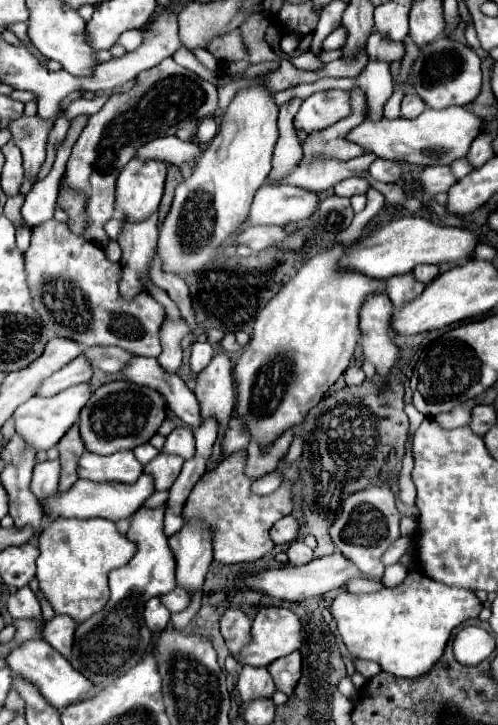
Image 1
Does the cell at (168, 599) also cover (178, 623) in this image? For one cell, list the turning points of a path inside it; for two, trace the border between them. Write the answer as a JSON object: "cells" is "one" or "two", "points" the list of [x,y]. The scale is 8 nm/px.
{"cells":"two","points":[[171,613],[183,612],[189,606],[189,603],[191,602],[191,597]]}

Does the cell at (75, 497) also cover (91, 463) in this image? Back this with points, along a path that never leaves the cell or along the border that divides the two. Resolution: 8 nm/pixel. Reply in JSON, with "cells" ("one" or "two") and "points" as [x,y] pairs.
{"cells":"two","points":[[79,479],[92,482],[120,481],[124,484],[133,484],[138,480],[143,471]]}

